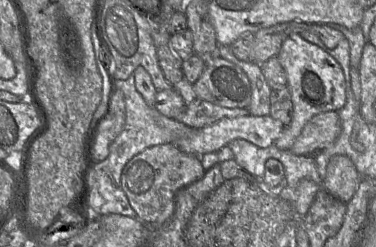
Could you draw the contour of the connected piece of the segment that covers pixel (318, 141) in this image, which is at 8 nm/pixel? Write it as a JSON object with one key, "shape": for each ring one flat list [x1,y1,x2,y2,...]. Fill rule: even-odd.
{"shape":[[333,111,320,113,305,124,289,151,297,156,320,151,331,145,340,133,338,113]]}

